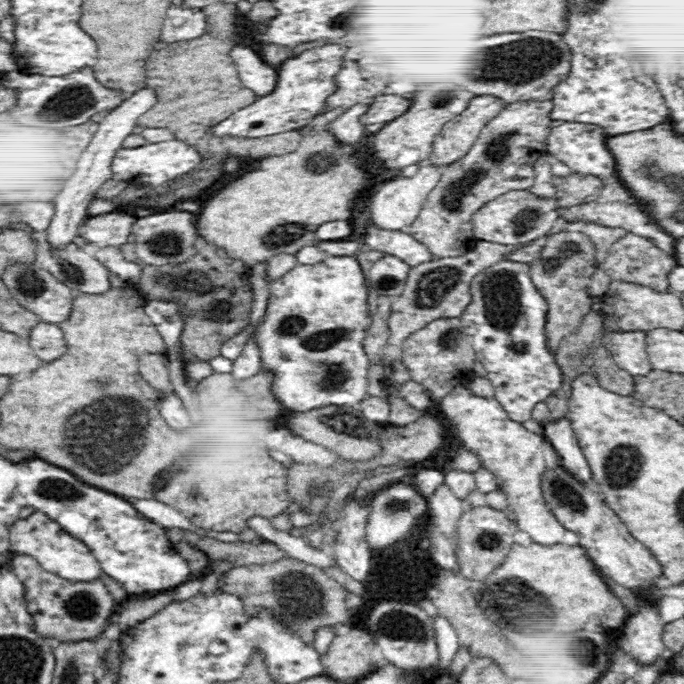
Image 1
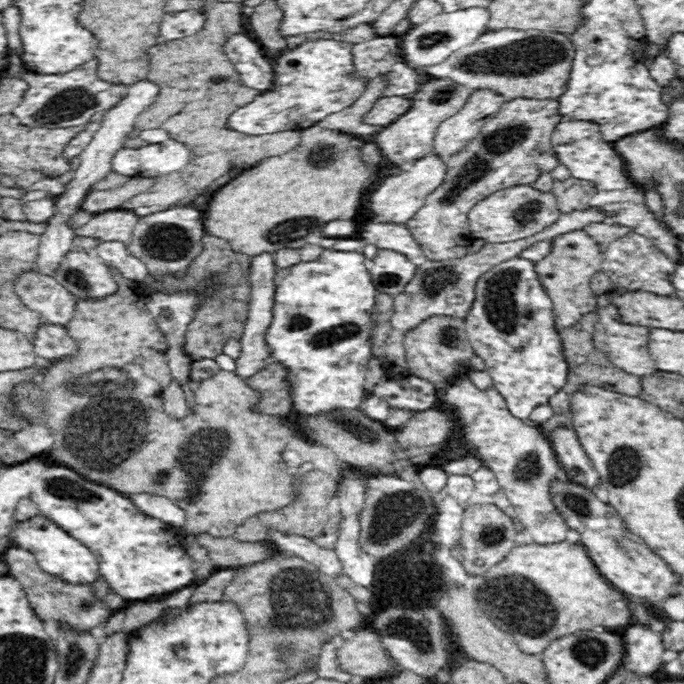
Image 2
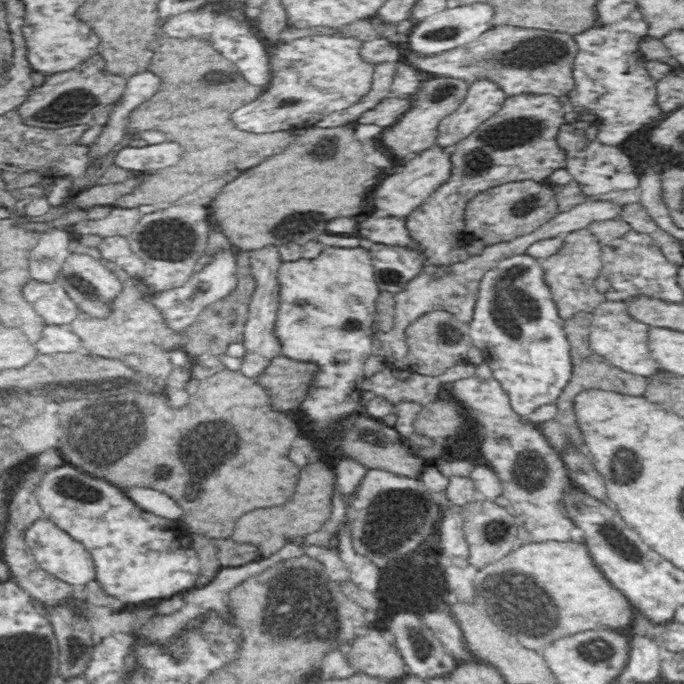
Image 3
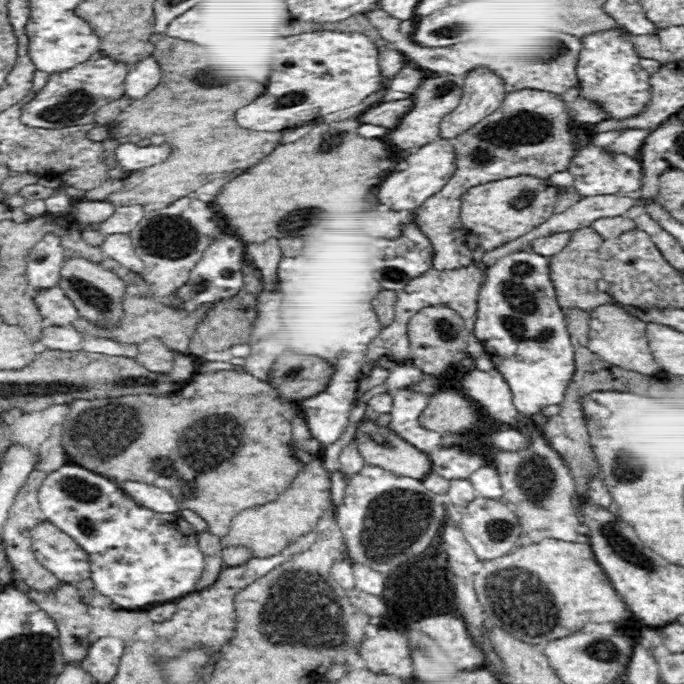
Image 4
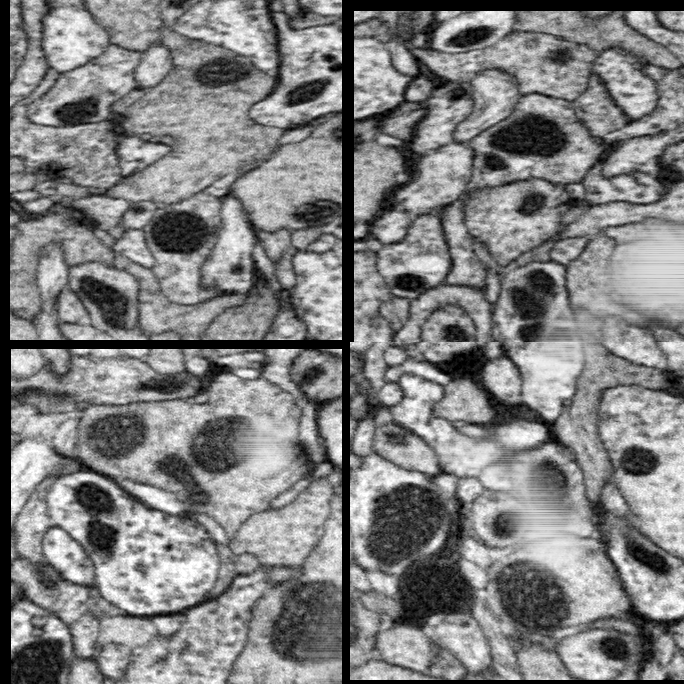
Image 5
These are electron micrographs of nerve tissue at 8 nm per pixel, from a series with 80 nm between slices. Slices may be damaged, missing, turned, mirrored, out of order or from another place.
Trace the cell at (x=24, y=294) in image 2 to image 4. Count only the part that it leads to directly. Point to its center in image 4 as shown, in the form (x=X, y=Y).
(x=53, y=304)

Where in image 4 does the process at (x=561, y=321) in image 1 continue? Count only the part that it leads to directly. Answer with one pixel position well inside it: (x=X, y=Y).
(x=575, y=271)

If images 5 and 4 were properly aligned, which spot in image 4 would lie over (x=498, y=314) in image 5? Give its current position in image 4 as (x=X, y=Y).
(x=486, y=304)

